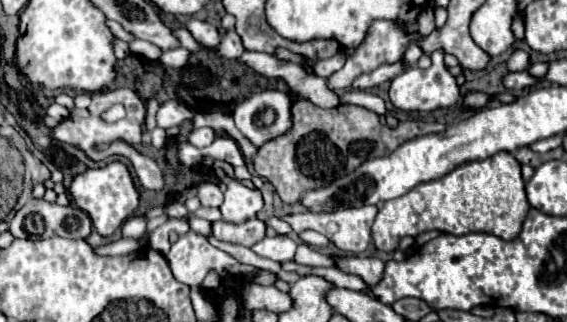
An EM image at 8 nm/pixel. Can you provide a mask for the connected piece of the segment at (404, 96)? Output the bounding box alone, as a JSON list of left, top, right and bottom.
[389,55,461,111]

